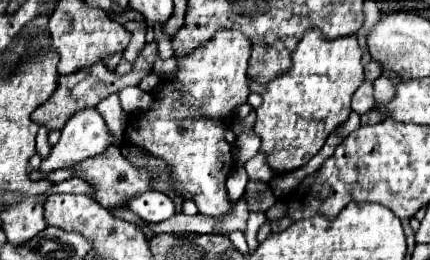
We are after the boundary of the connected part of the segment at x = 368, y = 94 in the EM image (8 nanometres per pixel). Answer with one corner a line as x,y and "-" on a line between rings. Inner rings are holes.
364,81
354,97
352,97
352,109
362,115
362,113
368,113
372,109
372,101
374,101
374,89
372,89
372,81

